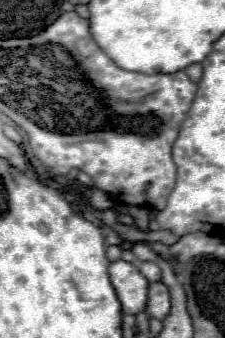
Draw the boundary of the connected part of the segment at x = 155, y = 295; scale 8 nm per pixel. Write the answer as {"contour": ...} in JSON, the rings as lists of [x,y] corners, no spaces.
{"contour":[[[154,282],[148,286],[148,304],[146,304],[146,314],[150,318],[164,320],[170,310],[170,294],[162,282]]]}

